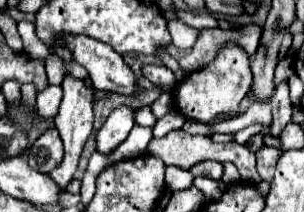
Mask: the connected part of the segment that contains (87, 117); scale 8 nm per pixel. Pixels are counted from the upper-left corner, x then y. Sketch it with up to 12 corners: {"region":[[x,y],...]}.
{"region":[[63,76],[55,126],[65,158],[51,178],[65,188],[93,126],[93,88]]}

